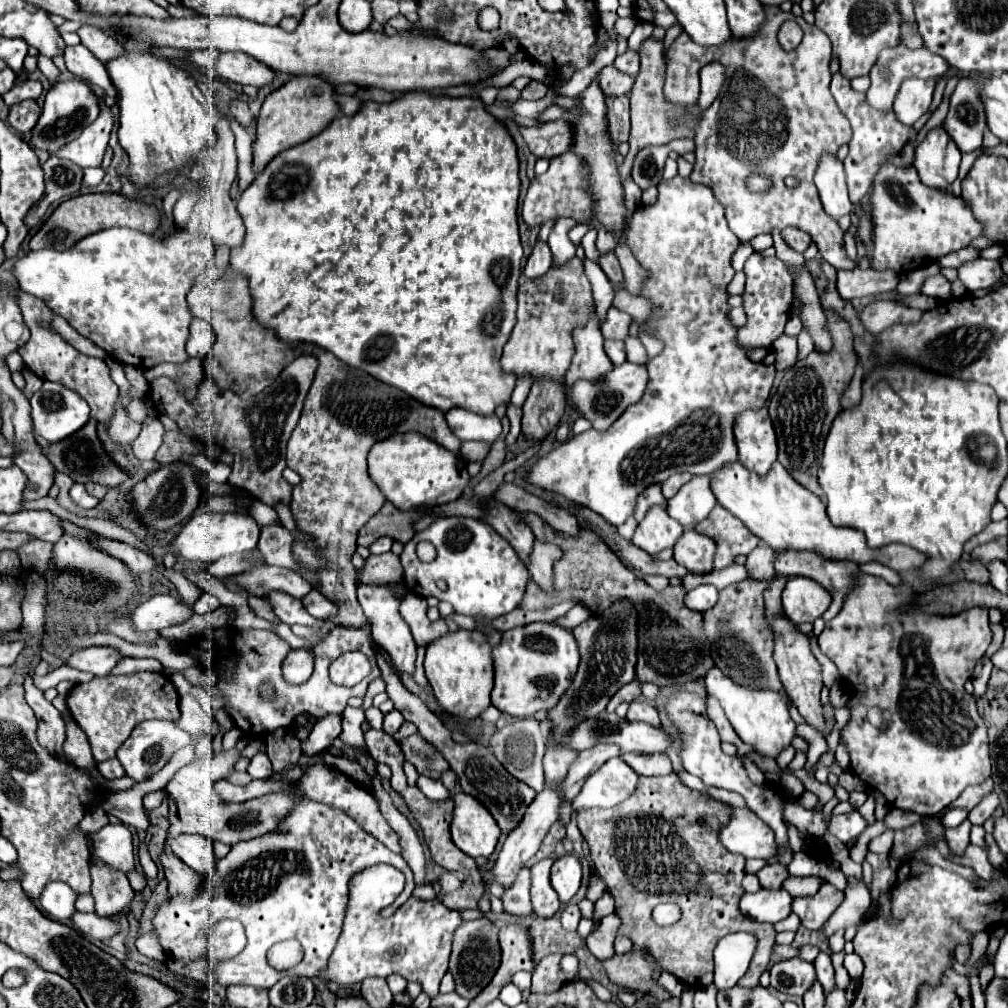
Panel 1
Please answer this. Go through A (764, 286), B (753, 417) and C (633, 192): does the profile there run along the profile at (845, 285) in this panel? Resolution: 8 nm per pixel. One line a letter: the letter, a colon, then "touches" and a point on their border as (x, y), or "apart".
A: apart
B: apart
C: apart

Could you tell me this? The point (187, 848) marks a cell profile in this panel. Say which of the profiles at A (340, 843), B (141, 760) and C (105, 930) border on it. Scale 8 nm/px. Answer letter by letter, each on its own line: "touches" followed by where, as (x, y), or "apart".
A: touches (213, 871)
B: apart
C: apart

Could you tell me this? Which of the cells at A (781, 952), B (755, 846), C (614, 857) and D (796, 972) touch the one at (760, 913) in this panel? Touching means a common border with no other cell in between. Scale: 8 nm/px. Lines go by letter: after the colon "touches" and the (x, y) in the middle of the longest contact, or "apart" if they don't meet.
A: apart
B: apart
C: touches (751, 917)
D: apart

